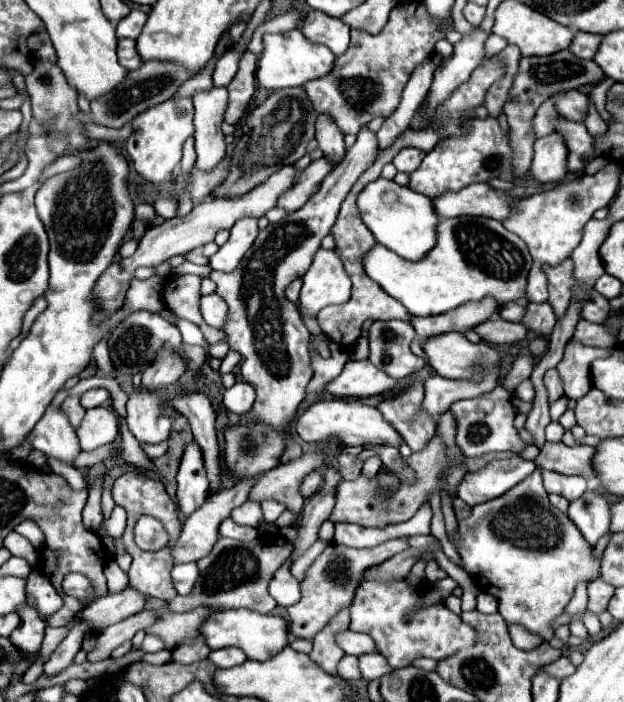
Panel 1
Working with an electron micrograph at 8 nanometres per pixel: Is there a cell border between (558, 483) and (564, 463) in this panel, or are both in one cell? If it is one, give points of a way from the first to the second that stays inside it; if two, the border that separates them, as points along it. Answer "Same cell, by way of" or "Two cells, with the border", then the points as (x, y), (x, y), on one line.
Two cells, with the border (541, 469), (553, 470), (554, 472), (565, 474), (566, 476), (581, 476), (582, 478), (586, 478), (586, 480), (592, 481)

